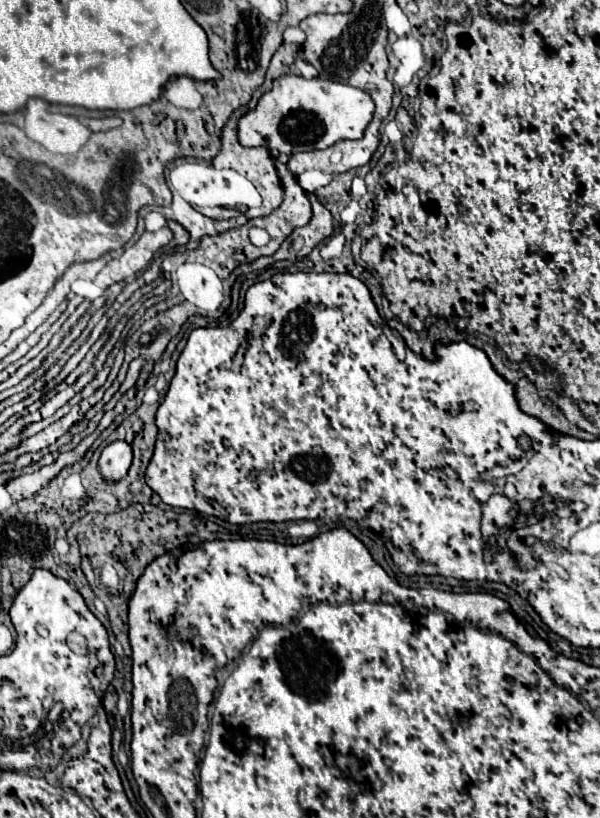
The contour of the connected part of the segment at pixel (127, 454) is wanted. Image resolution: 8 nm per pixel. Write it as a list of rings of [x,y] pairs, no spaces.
[[[126,442],[108,444],[98,458],[98,472],[106,482],[118,482],[132,464],[132,448]]]

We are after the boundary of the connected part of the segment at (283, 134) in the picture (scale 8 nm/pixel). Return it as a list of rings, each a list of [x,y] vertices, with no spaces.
[[[282,74],[272,82],[272,90],[266,92],[258,106],[240,118],[238,122],[238,140],[244,146],[264,146],[268,150],[278,150],[282,154],[294,154],[294,152],[308,152],[308,150],[322,150],[328,148],[340,140],[360,140],[364,136],[366,126],[372,120],[374,114],[374,100],[368,96],[368,92],[334,82],[334,80],[322,80],[322,78],[304,78],[296,74]]]

